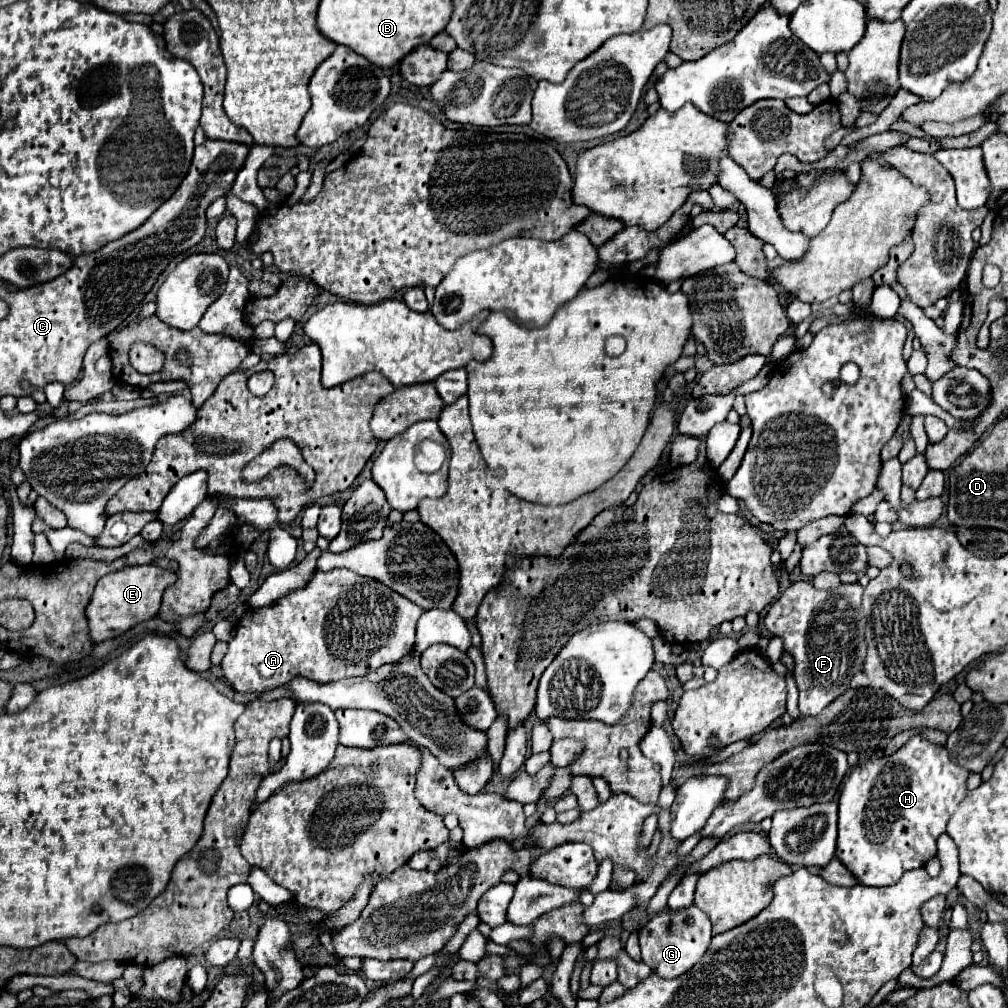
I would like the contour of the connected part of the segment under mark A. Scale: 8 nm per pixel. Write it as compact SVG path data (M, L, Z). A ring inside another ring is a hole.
M317 569L303 589L281 597L269 607L245 611L235 627L233 639L227 643L229 649L221 661L221 669L231 687L241 693L277 689L297 675L317 683L331 683L345 677L365 675L385 663L395 663L413 651L415 627L421 613L425 613L425 609L379 581L355 575L349 569L333 569L327 573Z

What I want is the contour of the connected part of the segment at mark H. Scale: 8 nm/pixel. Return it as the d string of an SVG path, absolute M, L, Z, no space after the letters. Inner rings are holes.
M913 735L895 753L869 759L857 765L845 779L839 793L839 837L837 837L837 859L855 873L861 885L883 887L893 885L905 871L923 867L937 851L937 839L947 831L947 821L955 813L957 805L969 793L967 789L969 771L953 763L949 751L923 735Z

